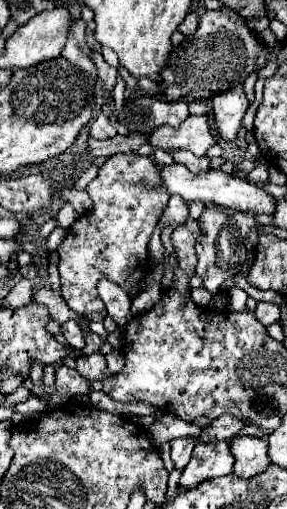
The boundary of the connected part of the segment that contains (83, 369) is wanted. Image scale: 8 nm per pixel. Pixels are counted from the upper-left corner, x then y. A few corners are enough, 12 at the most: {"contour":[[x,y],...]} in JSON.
{"contour":[[100,352],[80,356],[76,370],[86,380],[106,378],[106,360]]}

